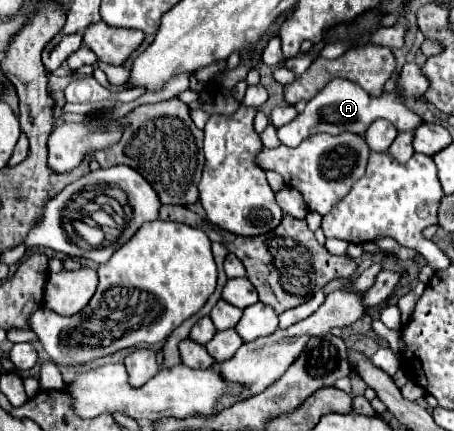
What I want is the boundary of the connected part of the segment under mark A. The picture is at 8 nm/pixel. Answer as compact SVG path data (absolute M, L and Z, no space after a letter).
M332 79L330 83L326 83L322 87L320 93L314 95L314 99L310 99L306 103L306 109L294 121L290 121L278 129L278 139L288 147L296 147L306 137L316 135L316 133L340 135L342 131L348 131L348 133L356 133L356 135L364 137L366 129L376 119L388 119L390 123L394 123L394 127L398 131L412 129L420 123L420 117L406 105L406 99L400 93L384 91L382 95L370 95L360 85L356 85L348 79Z

